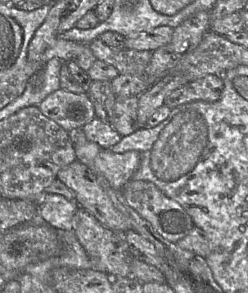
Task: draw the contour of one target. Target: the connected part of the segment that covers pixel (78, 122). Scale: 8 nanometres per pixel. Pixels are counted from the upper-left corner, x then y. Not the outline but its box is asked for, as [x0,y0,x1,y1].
[37,88,96,132]

